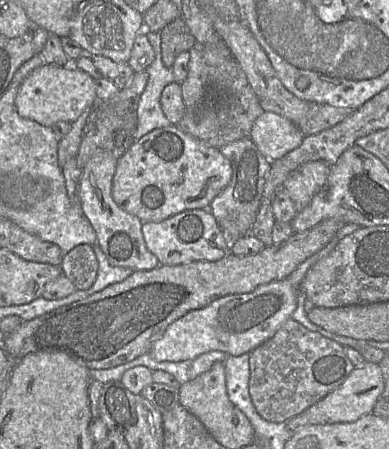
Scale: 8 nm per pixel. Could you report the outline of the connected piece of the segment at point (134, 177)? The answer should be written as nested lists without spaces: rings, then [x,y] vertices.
[[[171,124],[143,135],[119,158],[112,181],[112,197],[120,208],[142,222],[159,222],[185,210],[209,209],[212,200],[229,184],[231,177],[231,162],[219,149]]]

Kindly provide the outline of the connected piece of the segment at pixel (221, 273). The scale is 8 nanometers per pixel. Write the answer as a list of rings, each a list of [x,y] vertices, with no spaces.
[[[330,218],[327,219],[320,224],[312,227],[309,230],[306,230],[304,232],[295,232],[293,233],[289,238],[287,238],[285,241],[279,243],[279,244],[271,244],[268,246],[265,246],[264,249],[262,249],[259,253],[255,255],[250,255],[250,256],[236,256],[233,254],[228,254],[227,256],[223,257],[220,260],[217,261],[193,261],[189,262],[186,264],[180,264],[180,265],[159,265],[158,267],[152,269],[152,270],[141,270],[141,271],[133,271],[133,273],[125,278],[121,282],[117,282],[114,284],[111,284],[104,288],[103,290],[96,292],[86,298],[83,298],[81,300],[78,300],[76,302],[73,302],[71,304],[62,306],[60,308],[57,308],[51,312],[48,312],[44,315],[41,315],[39,317],[36,317],[32,320],[29,321],[24,321],[19,328],[14,330],[13,332],[6,334],[6,337],[4,338],[2,342],[2,347],[7,353],[7,355],[15,361],[18,361],[22,359],[25,355],[41,350],[57,350],[66,353],[69,355],[72,359],[74,359],[76,362],[80,363],[81,365],[87,367],[88,369],[107,369],[107,368],[113,368],[115,366],[125,364],[129,361],[132,361],[136,357],[149,352],[153,344],[158,341],[163,334],[165,333],[166,329],[168,326],[176,321],[177,319],[181,318],[185,314],[187,314],[190,311],[196,310],[203,308],[207,306],[209,303],[212,301],[226,296],[226,295],[232,295],[232,294],[242,294],[242,293],[249,293],[255,290],[258,286],[268,284],[273,281],[279,281],[282,279],[287,279],[287,277],[302,263],[304,262],[308,257],[313,255],[314,253],[318,252],[320,249],[322,249],[324,246],[326,246],[336,235],[336,233],[345,225],[346,223],[341,220],[340,218]]]

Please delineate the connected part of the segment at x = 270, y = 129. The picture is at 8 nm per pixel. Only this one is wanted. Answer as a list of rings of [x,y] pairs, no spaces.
[[[264,111],[254,122],[250,137],[259,151],[274,161],[297,148],[305,135],[289,119]]]

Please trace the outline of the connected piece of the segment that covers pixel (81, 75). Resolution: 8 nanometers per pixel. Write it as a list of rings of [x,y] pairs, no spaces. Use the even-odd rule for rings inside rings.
[[[44,64],[34,69],[20,84],[14,107],[19,116],[52,127],[59,121],[74,122],[89,107],[97,105],[94,78],[74,65]]]

